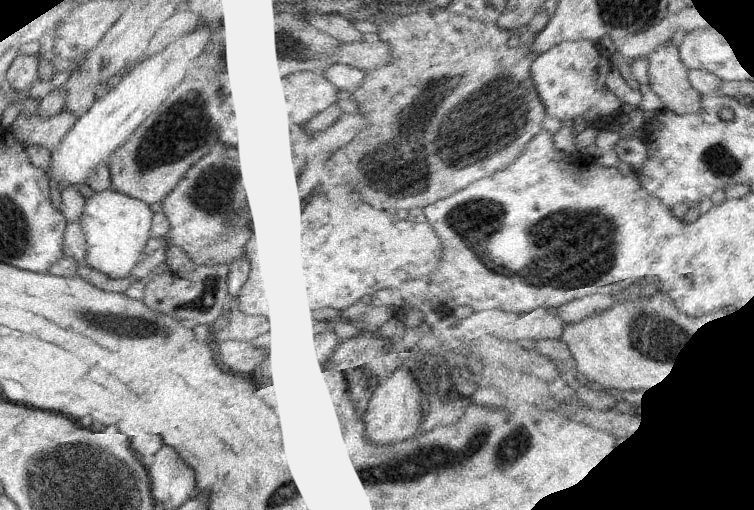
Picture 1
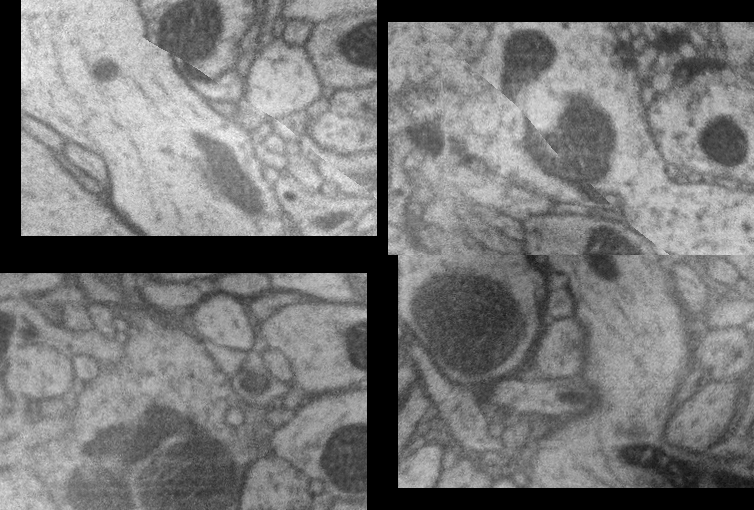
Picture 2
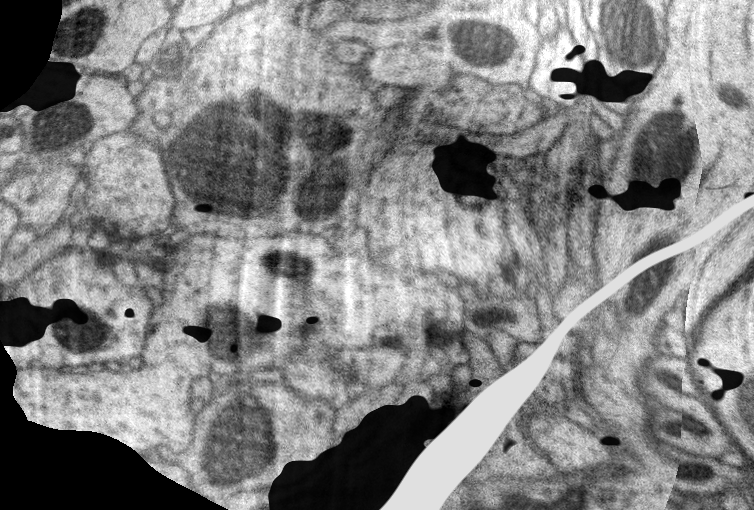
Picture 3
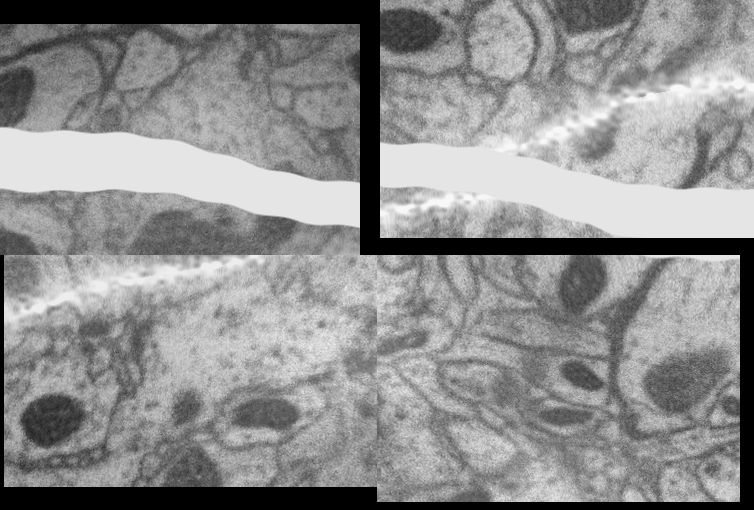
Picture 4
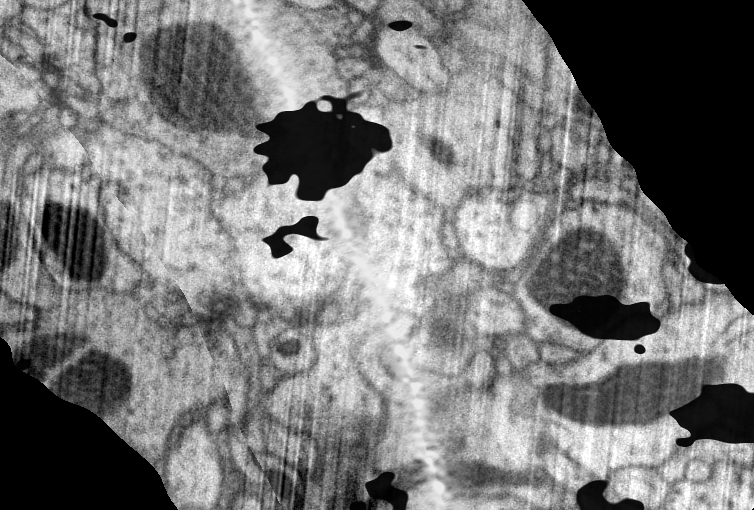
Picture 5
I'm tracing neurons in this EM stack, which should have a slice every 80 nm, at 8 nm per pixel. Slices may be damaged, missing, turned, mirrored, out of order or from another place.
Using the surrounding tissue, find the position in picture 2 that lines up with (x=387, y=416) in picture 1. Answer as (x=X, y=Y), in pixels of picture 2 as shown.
(x=704, y=414)

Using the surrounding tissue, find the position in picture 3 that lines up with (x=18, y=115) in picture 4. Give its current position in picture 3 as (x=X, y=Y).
(x=94, y=47)

